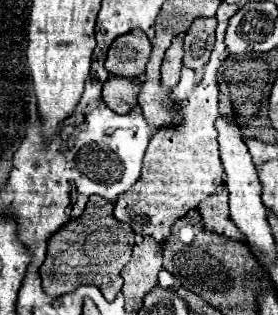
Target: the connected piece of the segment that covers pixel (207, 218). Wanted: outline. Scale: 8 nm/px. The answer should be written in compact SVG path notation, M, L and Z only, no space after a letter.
M219 186L209 200L199 202L197 210L199 210L199 214L201 214L203 224L205 224L207 230L211 230L215 234L223 234L229 240L237 240L237 242L247 244L247 240L243 238L243 234L239 232L239 228L235 226L235 222L229 216L227 188L225 186Z

